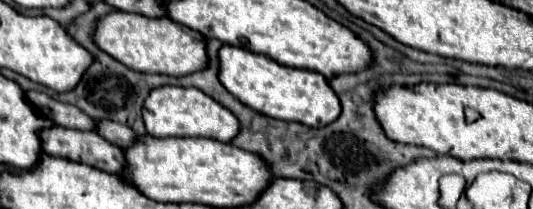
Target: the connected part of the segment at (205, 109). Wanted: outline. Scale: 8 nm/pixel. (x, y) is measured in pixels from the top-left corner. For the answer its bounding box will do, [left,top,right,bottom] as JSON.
[142,85,238,143]

